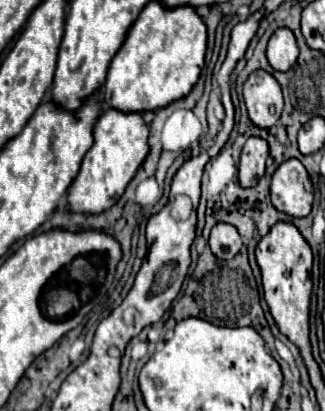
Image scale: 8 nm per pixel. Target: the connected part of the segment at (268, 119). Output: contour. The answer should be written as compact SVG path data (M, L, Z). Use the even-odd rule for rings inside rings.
M254 70L244 82L244 100L250 120L258 128L272 128L284 106L282 88L266 70Z

